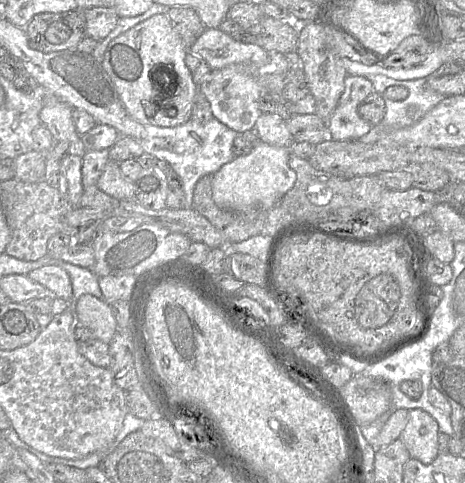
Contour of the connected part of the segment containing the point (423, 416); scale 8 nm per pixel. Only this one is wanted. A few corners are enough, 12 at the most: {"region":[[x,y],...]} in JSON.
{"region":[[411,409],[399,439],[410,457],[431,464],[438,456],[439,426]]}

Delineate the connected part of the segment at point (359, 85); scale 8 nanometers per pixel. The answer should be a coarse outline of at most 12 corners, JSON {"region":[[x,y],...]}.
{"region":[[347,75],[328,120],[330,139],[359,140],[372,125],[358,107],[374,88]]}

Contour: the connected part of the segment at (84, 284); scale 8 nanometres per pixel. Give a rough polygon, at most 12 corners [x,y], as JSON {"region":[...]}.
{"region":[[49,255],[34,261],[57,265],[72,284],[70,311],[75,327],[79,322],[76,302],[83,294],[103,299],[98,276],[84,268]]}

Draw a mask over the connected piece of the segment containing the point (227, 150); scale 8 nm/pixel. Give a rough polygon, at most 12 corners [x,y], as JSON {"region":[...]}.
{"region":[[216,118],[145,125],[136,139],[181,179],[195,185],[235,157],[238,133]]}

